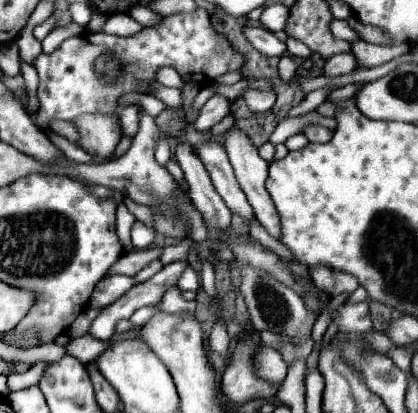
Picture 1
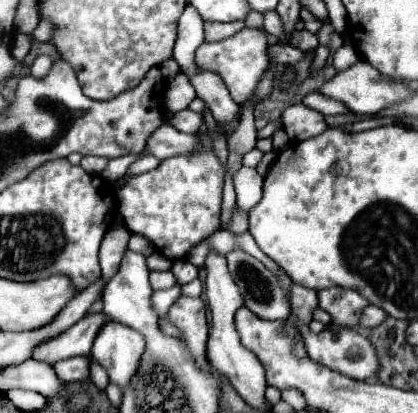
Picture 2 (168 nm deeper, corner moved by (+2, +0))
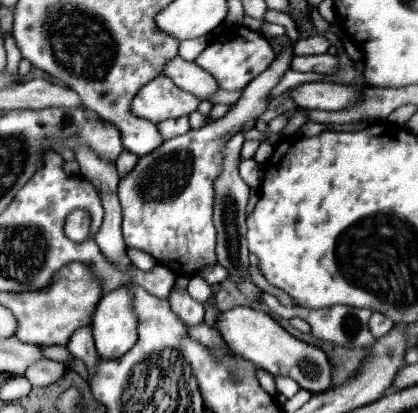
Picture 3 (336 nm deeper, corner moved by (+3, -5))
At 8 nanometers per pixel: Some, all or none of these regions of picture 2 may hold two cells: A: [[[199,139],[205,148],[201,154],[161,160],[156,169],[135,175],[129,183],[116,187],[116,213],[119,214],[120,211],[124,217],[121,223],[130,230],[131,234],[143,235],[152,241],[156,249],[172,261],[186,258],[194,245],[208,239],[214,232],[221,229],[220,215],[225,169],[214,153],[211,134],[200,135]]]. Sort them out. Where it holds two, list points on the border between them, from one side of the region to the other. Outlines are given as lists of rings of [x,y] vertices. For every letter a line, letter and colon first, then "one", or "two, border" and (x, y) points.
A: one

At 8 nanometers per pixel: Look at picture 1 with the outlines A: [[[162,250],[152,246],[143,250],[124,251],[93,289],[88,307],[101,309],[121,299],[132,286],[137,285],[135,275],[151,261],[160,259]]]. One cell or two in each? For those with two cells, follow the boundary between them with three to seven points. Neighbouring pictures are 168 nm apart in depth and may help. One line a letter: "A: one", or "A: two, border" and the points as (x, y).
A: two, border (105, 276), (109, 274), (134, 276)

